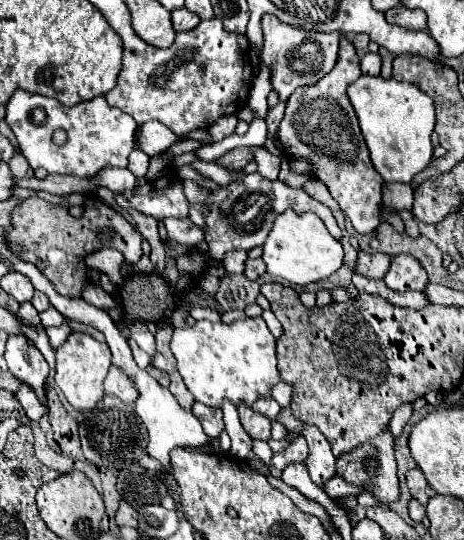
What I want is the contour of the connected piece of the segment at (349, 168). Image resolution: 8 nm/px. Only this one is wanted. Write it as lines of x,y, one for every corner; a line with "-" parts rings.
343,35
339,41
339,57
331,73
315,83
315,87
297,89
289,97
285,117
279,125
279,141
289,157
307,157
309,161
317,161
317,177
327,185
355,231
373,233
381,223
383,179
371,165
357,115
347,97
347,87
357,81
359,75
359,57
353,43

